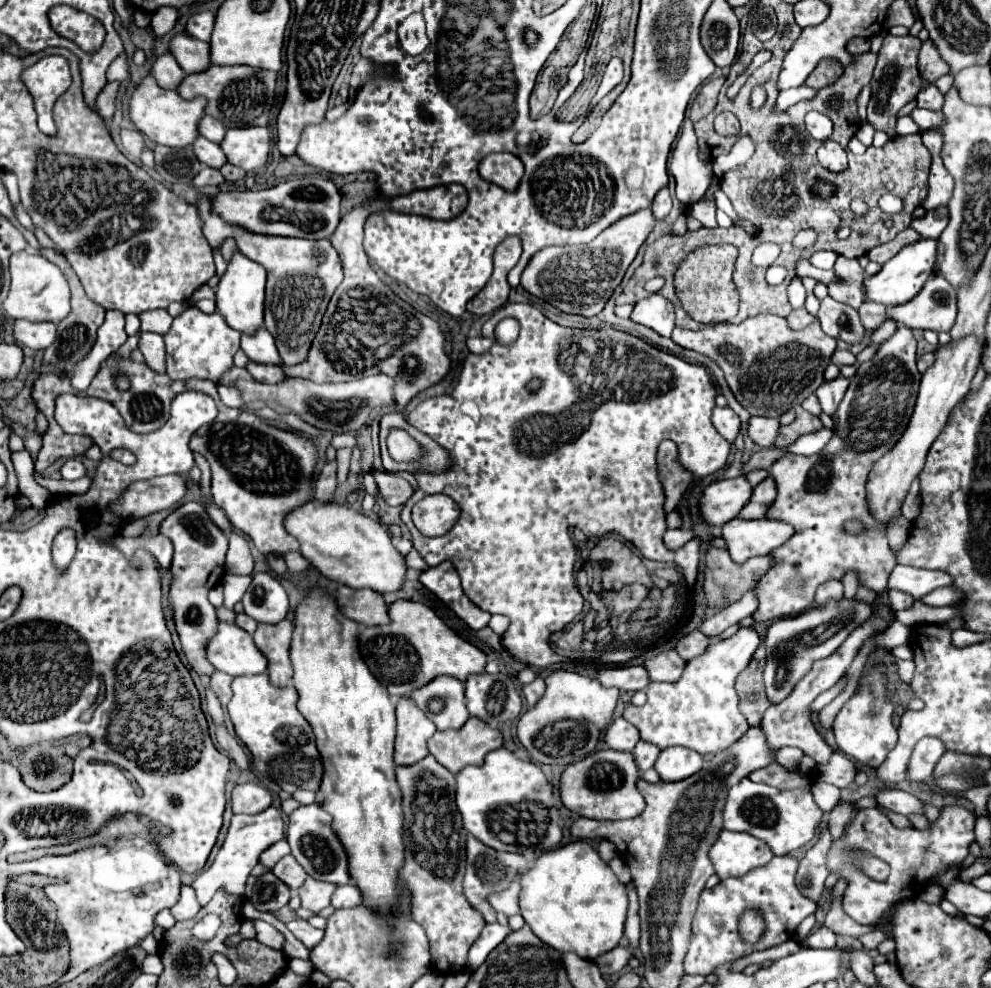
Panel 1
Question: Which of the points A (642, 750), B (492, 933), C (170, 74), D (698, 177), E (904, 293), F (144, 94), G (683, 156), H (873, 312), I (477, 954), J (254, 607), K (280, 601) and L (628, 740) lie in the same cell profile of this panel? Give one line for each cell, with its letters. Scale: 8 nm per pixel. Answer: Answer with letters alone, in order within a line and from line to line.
A
B I
C
D G
E
F
H
J K
L

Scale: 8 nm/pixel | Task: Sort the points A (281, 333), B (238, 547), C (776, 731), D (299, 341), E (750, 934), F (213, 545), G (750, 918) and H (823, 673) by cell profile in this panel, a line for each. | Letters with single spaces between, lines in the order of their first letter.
A D
B
C H
E G
F

